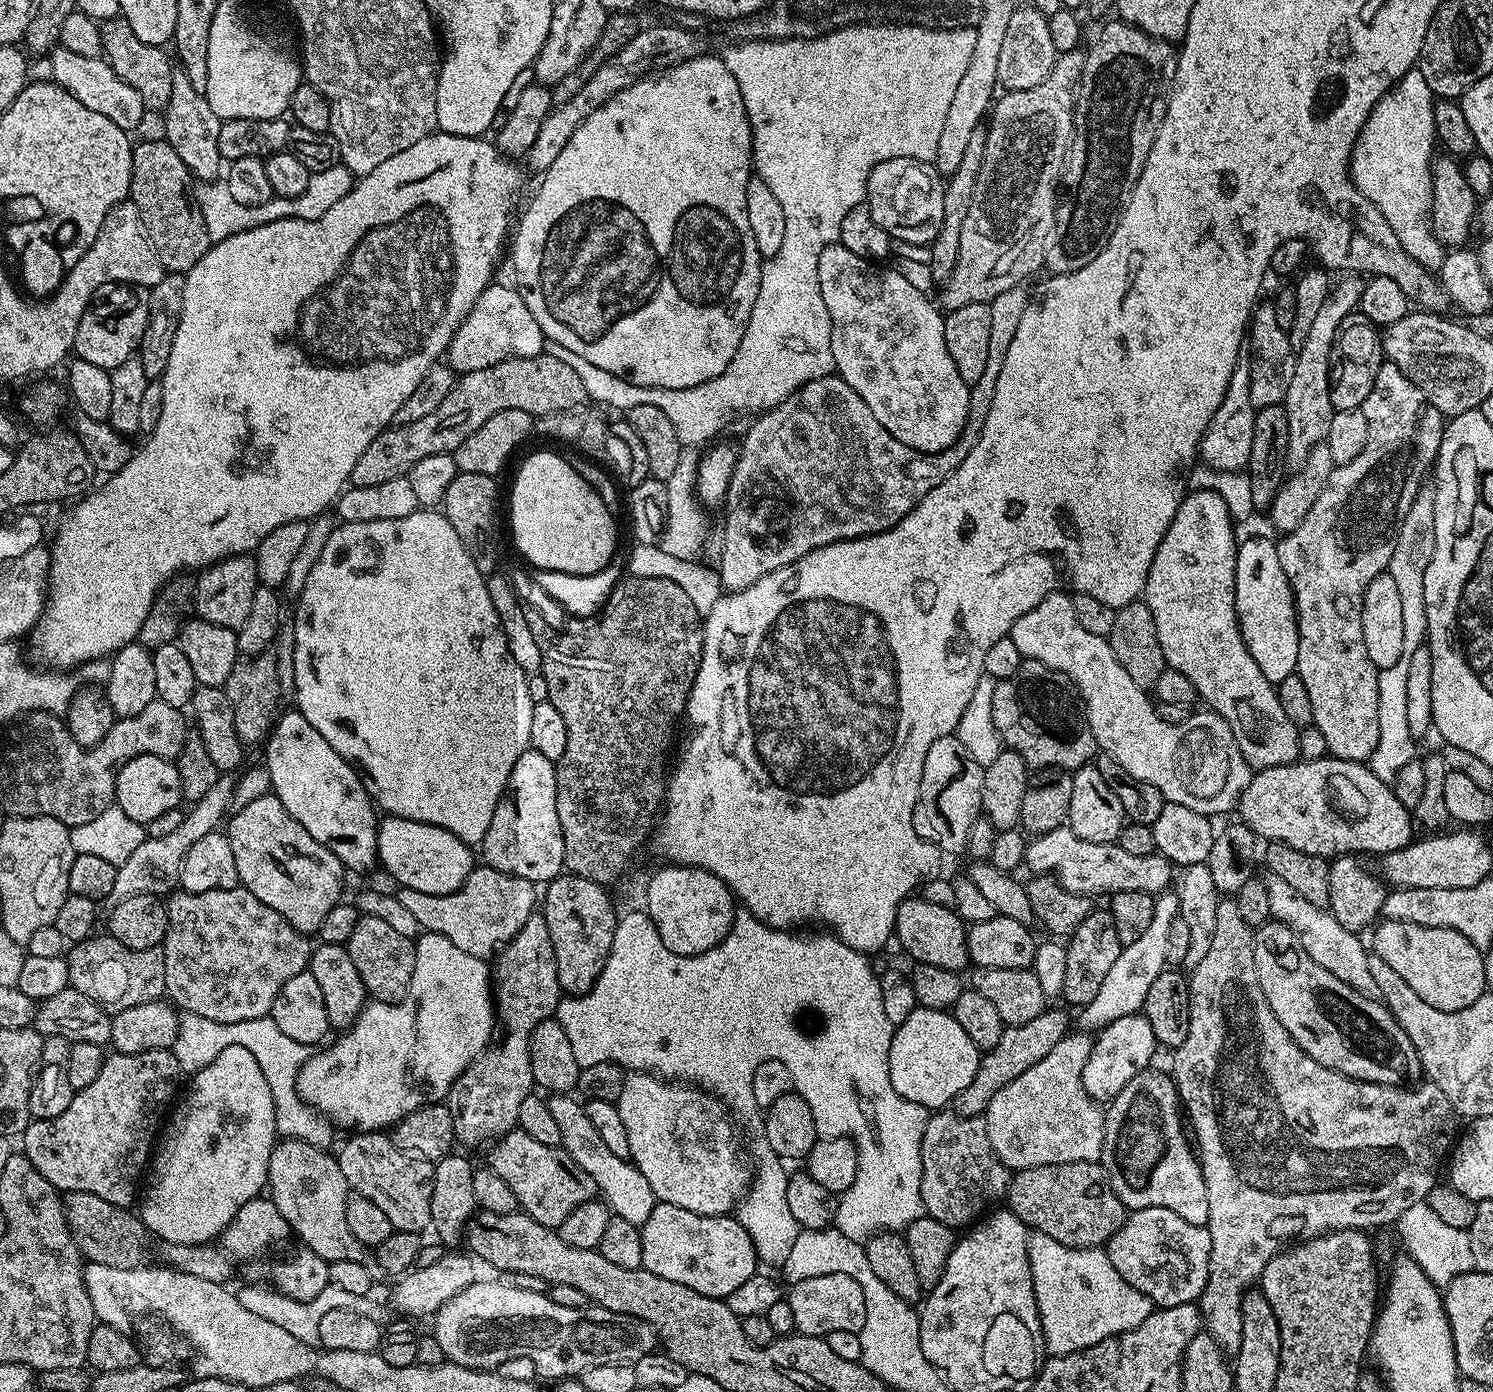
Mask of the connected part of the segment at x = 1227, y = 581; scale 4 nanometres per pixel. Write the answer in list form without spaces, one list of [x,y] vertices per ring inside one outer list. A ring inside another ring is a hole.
[[[1197,488],[1189,491],[1184,497],[1184,501],[1178,506],[1178,514],[1174,514],[1174,522],[1170,522],[1170,530],[1166,530],[1166,538],[1158,546],[1158,554],[1154,554],[1154,562],[1150,562],[1150,574],[1146,578],[1143,601],[1150,606],[1150,614],[1154,614],[1154,626],[1158,626],[1158,643],[1162,645],[1162,654],[1164,655],[1165,665],[1174,670],[1186,674],[1190,682],[1194,685],[1197,697],[1201,701],[1205,700],[1207,707],[1216,712],[1234,730],[1234,742],[1238,742],[1238,750],[1242,750],[1242,758],[1254,770],[1269,768],[1270,766],[1286,766],[1295,764],[1301,759],[1300,755],[1300,729],[1290,718],[1286,718],[1286,713],[1282,710],[1282,702],[1278,702],[1276,685],[1270,683],[1266,674],[1258,670],[1258,662],[1250,658],[1250,650],[1246,650],[1246,642],[1242,642],[1240,627],[1236,621],[1236,603],[1234,602],[1234,574],[1236,573],[1236,550],[1238,547],[1238,535],[1234,529],[1234,521],[1226,502],[1217,492],[1212,492],[1208,488]]]

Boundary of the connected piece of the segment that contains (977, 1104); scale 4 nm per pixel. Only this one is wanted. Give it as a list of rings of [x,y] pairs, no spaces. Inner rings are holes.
[[[1049,1007],[1030,1022],[1005,1027],[1002,1038],[998,1038],[998,1046],[981,1055],[974,1082],[970,1082],[970,1086],[966,1086],[966,1090],[962,1090],[962,1094],[952,1100],[951,1107],[954,1111],[960,1116],[983,1116],[990,1106],[990,1098],[994,1098],[1002,1086],[1014,1082],[1014,1078],[1018,1078],[1018,1074],[1023,1074],[1025,1070],[1030,1070],[1034,1062],[1042,1062],[1042,1058],[1046,1058],[1046,1054],[1058,1046],[1061,1038],[1069,1035],[1068,1016],[1063,1012],[1065,1009],[1060,1008]]]

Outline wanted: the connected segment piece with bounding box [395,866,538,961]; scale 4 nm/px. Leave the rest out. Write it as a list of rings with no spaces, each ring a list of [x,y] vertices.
[[[476,866],[466,878],[466,882],[462,882],[462,886],[450,894],[441,896],[422,894],[418,890],[400,888],[395,896],[398,902],[402,902],[402,905],[414,914],[419,927],[424,932],[442,934],[442,938],[450,938],[450,942],[454,942],[454,946],[458,946],[458,950],[466,950],[466,954],[474,954],[474,958],[487,961],[489,958],[495,957],[505,944],[510,943],[514,934],[518,934],[518,930],[522,930],[522,926],[526,926],[526,922],[537,911],[538,892],[536,896],[536,890],[538,890],[537,885],[524,878],[512,877],[510,874],[500,873],[487,866]]]

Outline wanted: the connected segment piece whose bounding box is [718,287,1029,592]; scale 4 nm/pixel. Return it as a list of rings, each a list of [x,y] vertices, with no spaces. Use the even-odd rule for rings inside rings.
[[[1023,287],[1011,288],[1006,290],[1006,294],[998,294],[998,298],[994,298],[988,305],[990,310],[990,354],[986,354],[986,367],[982,369],[982,378],[978,378],[978,382],[974,382],[969,387],[970,406],[968,407],[966,426],[958,439],[946,450],[919,452],[910,446],[906,446],[906,442],[898,442],[898,438],[894,438],[890,434],[890,430],[886,430],[886,426],[882,426],[882,422],[878,422],[878,418],[874,418],[870,406],[866,406],[866,402],[862,402],[862,398],[858,398],[858,394],[854,390],[850,390],[850,386],[844,379],[835,374],[817,376],[815,380],[804,385],[803,388],[799,388],[794,394],[790,394],[790,398],[782,401],[777,408],[769,408],[767,412],[759,413],[753,419],[756,421],[749,426],[744,441],[738,444],[736,465],[728,483],[728,494],[724,497],[722,505],[722,511],[724,511],[724,541],[720,544],[720,564],[718,564],[722,588],[728,592],[741,592],[746,590],[746,586],[754,586],[754,582],[758,582],[758,578],[798,562],[798,558],[815,552],[817,548],[840,544],[843,540],[857,540],[863,536],[889,532],[898,522],[902,522],[902,518],[906,518],[906,514],[910,514],[910,510],[914,510],[914,506],[918,506],[918,502],[922,502],[922,498],[926,498],[926,494],[930,494],[930,490],[934,490],[934,486],[938,486],[938,482],[942,482],[950,474],[954,474],[954,470],[958,470],[958,466],[962,466],[962,458],[966,458],[966,454],[970,454],[970,450],[974,450],[974,442],[978,442],[978,434],[982,434],[982,426],[986,423],[986,414],[990,414],[990,402],[994,398],[994,386],[998,386],[998,374],[1002,370],[1006,350],[1010,350],[1010,342],[1014,339],[1014,334],[1018,330],[1022,310],[1026,310],[1028,305],[1029,293],[1024,291]]]

